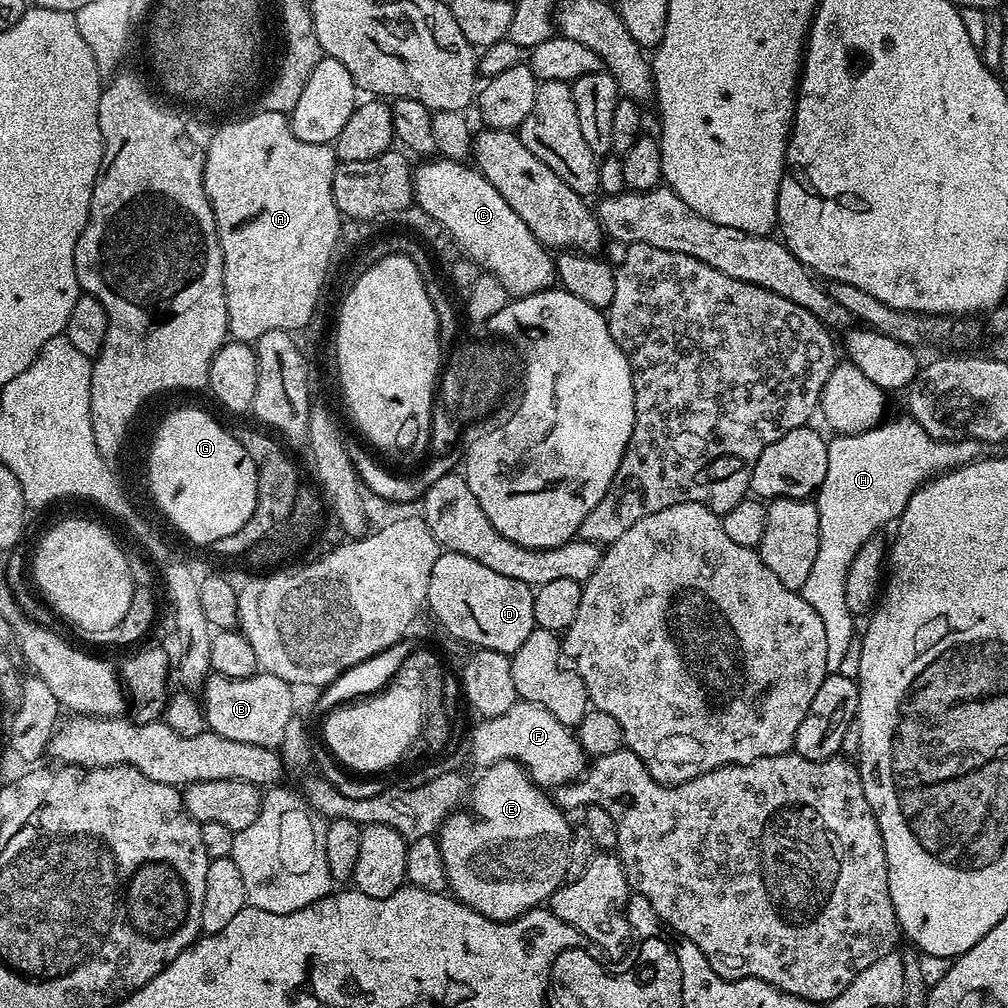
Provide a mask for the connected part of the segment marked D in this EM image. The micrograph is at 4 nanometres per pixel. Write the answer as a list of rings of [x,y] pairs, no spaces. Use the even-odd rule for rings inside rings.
[[[441,551],[434,570],[430,570],[426,608],[454,639],[472,644],[473,649],[489,648],[511,654],[520,649],[537,627],[533,591],[533,585],[497,574],[482,566],[482,562],[474,562],[474,558]]]

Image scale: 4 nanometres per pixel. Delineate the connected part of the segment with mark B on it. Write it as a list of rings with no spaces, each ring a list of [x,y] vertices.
[[[263,670],[250,678],[209,675],[202,689],[207,727],[222,734],[222,738],[234,738],[234,742],[279,749],[286,730],[293,723],[292,692],[293,685]]]

